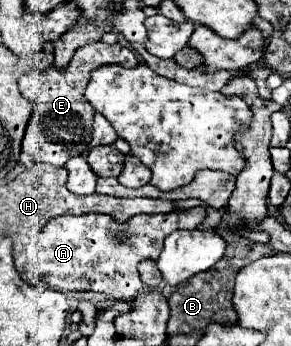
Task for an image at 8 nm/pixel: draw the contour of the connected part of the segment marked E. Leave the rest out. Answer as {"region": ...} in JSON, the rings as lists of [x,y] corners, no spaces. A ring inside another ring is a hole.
{"region":[[[104,41],[90,43],[86,47],[80,47],[70,63],[62,69],[48,67],[46,71],[30,71],[24,73],[18,79],[20,93],[34,103],[34,115],[26,127],[24,139],[22,139],[22,151],[28,153],[34,161],[44,161],[52,165],[66,165],[66,161],[74,155],[82,155],[92,137],[92,117],[94,107],[84,99],[84,87],[90,79],[90,71],[104,65],[104,63],[118,63],[122,67],[136,67],[138,59],[136,55],[122,47],[120,43],[108,45]]]}

